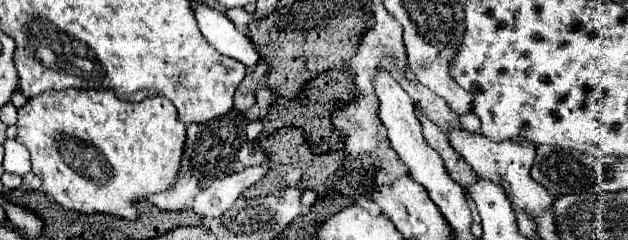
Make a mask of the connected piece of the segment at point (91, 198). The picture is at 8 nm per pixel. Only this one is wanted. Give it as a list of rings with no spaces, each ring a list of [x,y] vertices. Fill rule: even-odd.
[[[66,89],[66,91],[56,91],[56,93],[42,93],[40,97],[34,97],[32,101],[28,101],[24,107],[18,109],[18,135],[16,139],[28,147],[30,151],[30,159],[32,159],[32,173],[38,175],[44,185],[42,191],[48,197],[54,197],[56,203],[60,203],[66,209],[72,211],[82,211],[82,213],[110,213],[110,215],[118,215],[124,219],[138,219],[138,209],[136,203],[142,201],[144,197],[152,195],[152,193],[160,193],[160,191],[168,191],[174,181],[176,175],[180,171],[180,157],[184,153],[184,137],[186,137],[186,125],[178,121],[178,113],[176,107],[170,99],[166,97],[148,97],[140,103],[130,103],[130,101],[122,101],[118,99],[114,93],[110,91],[78,91],[78,89]]]

